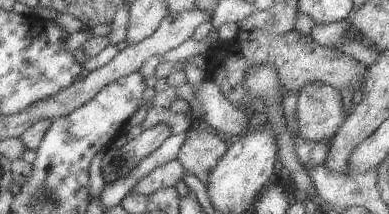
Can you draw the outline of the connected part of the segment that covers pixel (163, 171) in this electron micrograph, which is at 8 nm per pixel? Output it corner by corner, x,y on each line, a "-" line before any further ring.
171,159
167,164
160,167
155,167
148,175
145,175
133,188
131,188
129,194
133,191
139,194
153,194
156,190
174,187
177,182
183,180
183,177
189,173
186,168
181,164
181,161
177,159

